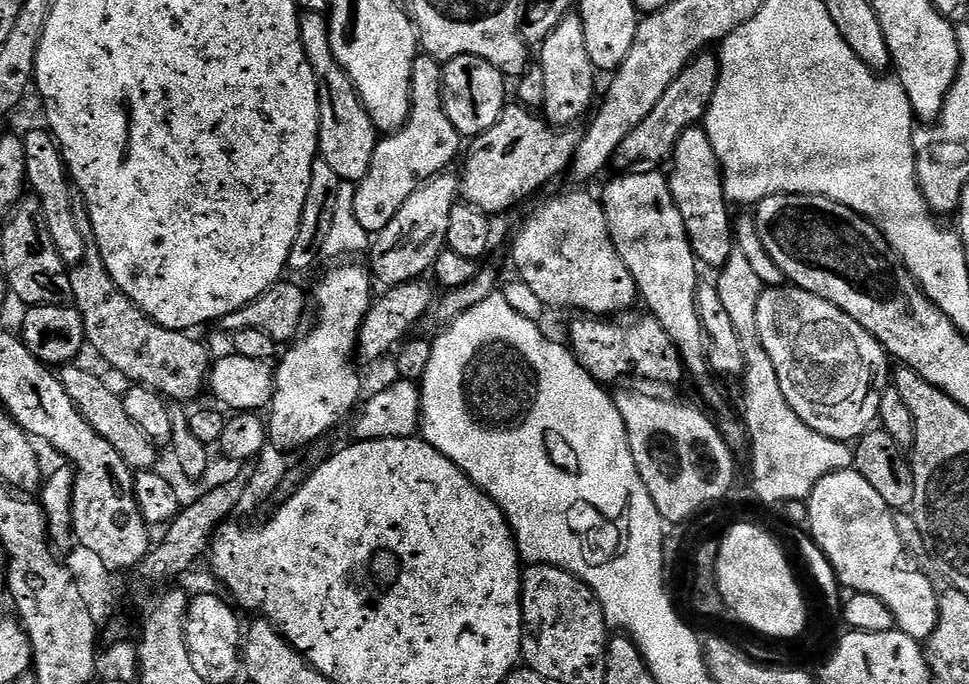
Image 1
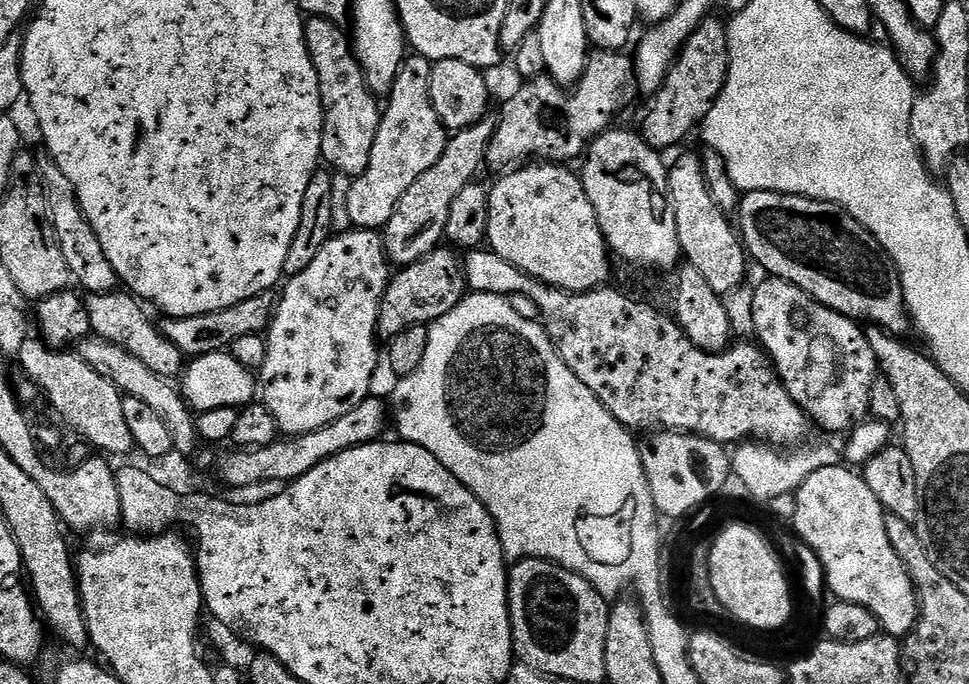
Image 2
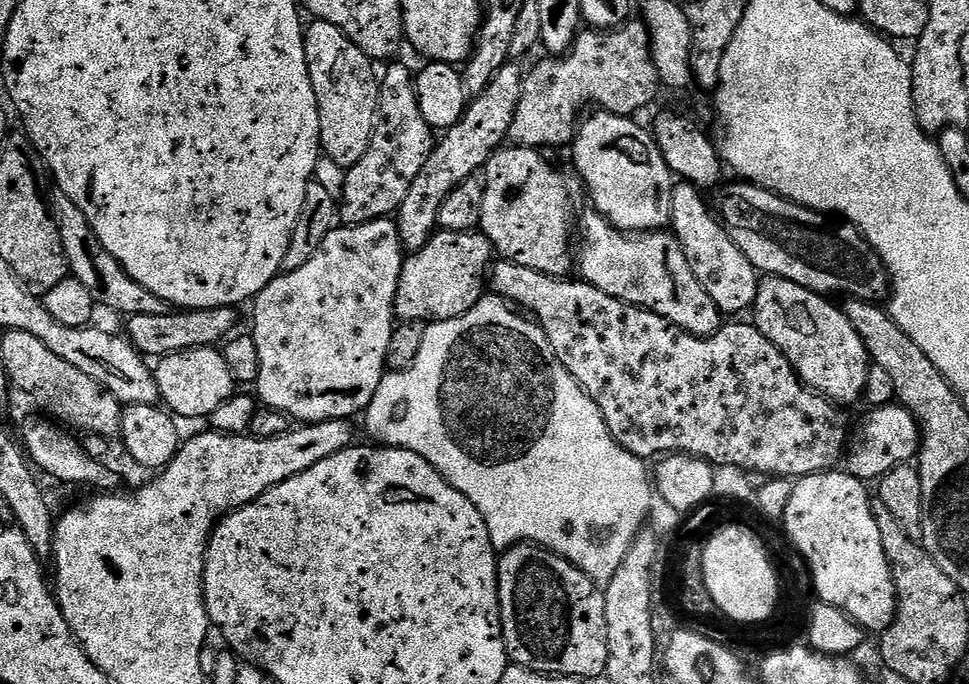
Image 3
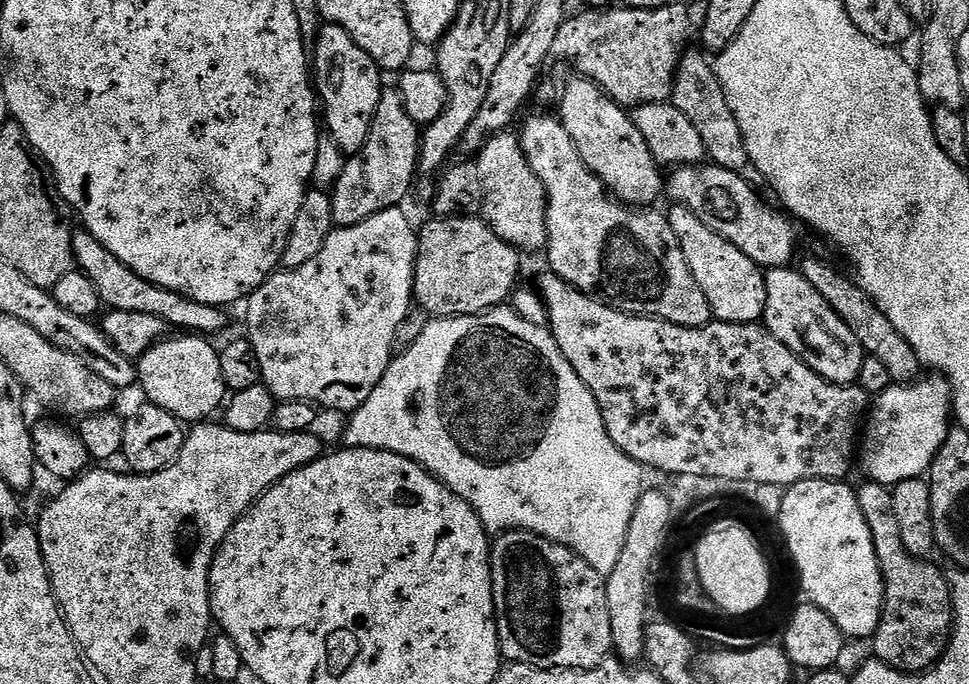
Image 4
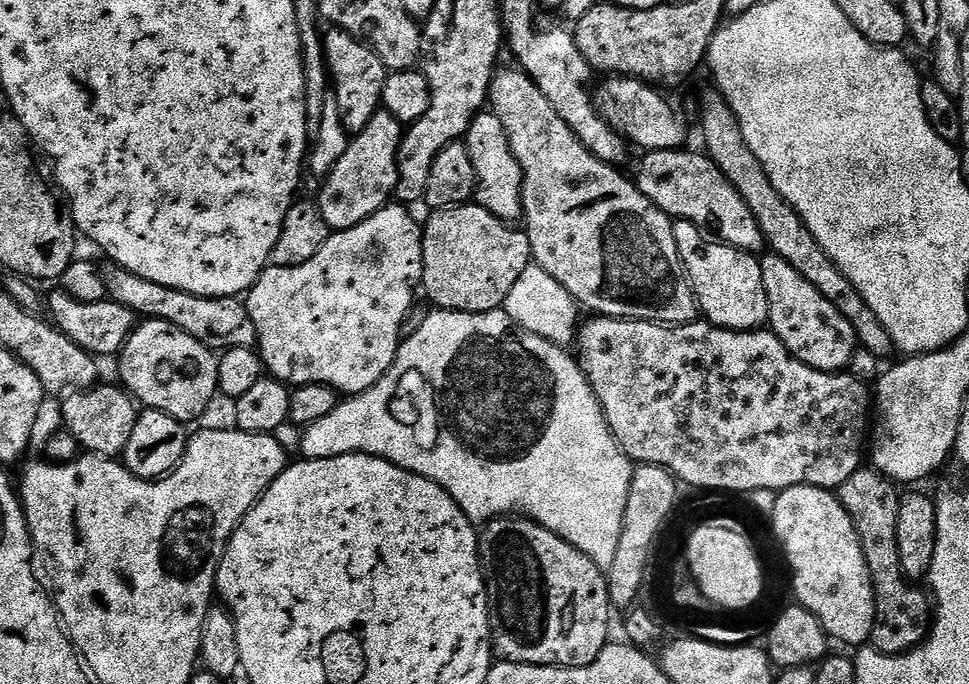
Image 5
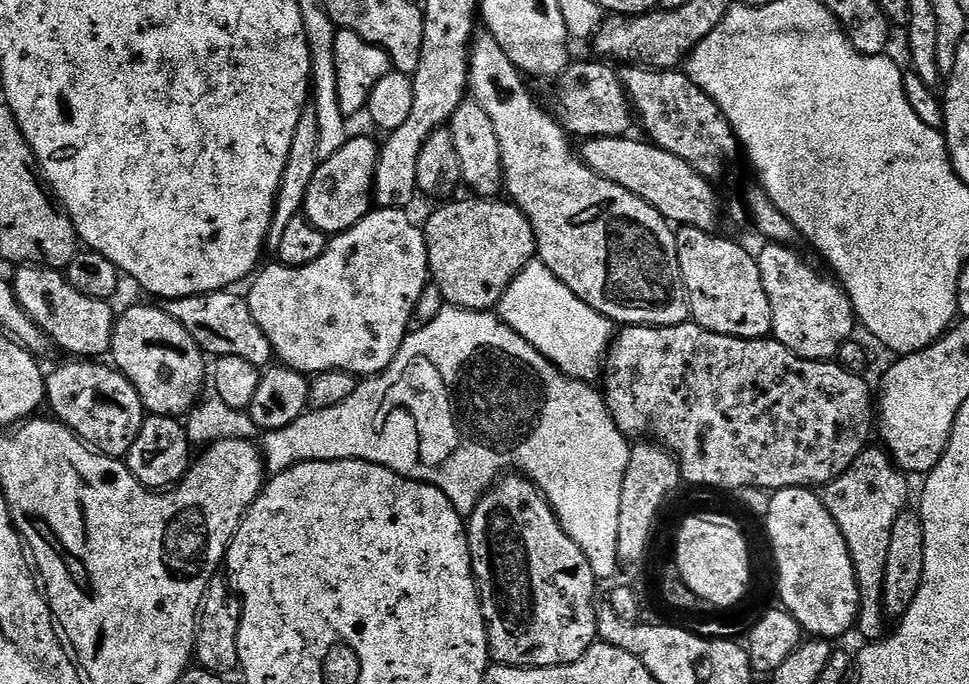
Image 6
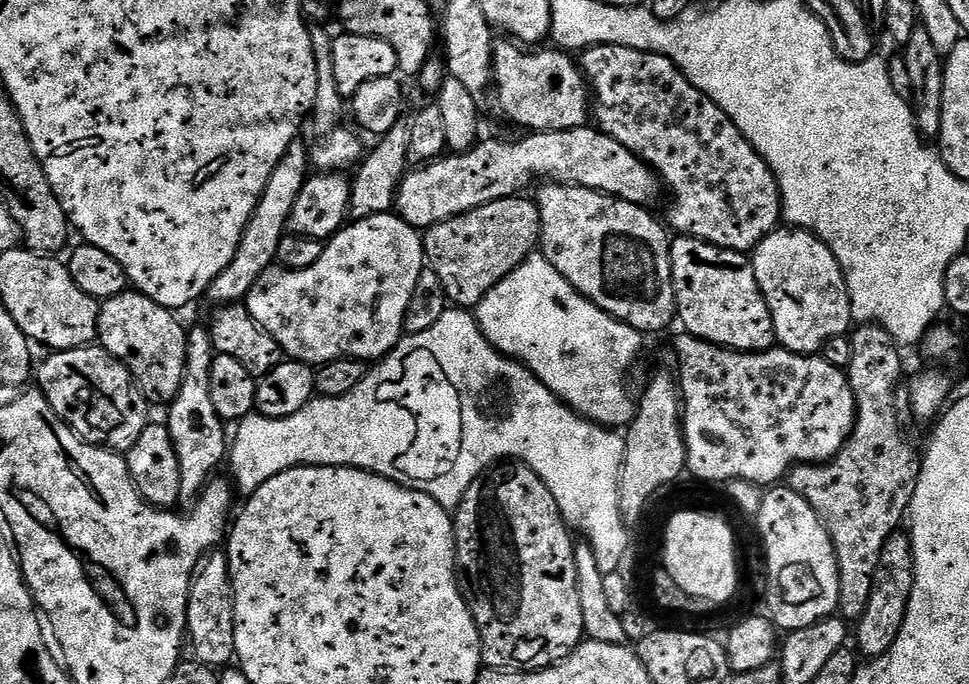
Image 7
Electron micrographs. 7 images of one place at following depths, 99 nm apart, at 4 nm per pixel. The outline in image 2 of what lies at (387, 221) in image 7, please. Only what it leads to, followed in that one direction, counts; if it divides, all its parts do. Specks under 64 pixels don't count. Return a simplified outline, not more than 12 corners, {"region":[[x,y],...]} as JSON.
{"region":[[376,230],[287,277],[258,370],[285,437],[369,399],[390,279]]}

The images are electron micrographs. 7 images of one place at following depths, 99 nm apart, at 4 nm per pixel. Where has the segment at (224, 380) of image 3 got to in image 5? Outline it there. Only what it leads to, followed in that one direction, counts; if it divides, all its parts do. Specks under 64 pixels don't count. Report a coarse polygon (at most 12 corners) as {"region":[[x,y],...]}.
{"region":[[141,319],[118,354],[145,409],[196,420],[218,396],[218,356]]}

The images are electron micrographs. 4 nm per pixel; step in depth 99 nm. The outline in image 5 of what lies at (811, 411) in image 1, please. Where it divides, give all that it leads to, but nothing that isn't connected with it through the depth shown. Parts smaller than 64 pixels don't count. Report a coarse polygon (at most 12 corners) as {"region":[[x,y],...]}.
{"region":[[760,265],[770,331],[794,358],[845,371],[850,322],[790,266]]}

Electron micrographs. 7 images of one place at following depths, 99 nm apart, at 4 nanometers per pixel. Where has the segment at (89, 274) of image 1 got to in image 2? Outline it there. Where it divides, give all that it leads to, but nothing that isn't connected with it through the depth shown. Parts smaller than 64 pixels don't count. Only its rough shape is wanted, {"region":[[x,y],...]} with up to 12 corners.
{"region":[[124,290],[84,301],[99,339],[154,374],[176,378],[186,357]]}

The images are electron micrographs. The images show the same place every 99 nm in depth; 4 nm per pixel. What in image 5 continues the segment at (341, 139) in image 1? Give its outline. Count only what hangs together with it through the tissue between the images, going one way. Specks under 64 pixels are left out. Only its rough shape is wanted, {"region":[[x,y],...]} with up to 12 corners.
{"region":[[340,28],[323,33],[330,95],[349,134],[382,108],[390,75]]}

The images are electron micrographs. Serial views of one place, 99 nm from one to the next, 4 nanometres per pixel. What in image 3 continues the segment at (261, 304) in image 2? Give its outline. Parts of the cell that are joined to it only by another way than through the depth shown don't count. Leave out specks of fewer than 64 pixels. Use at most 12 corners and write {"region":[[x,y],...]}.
{"region":[[236,308],[127,317],[146,358],[216,348],[237,331]]}

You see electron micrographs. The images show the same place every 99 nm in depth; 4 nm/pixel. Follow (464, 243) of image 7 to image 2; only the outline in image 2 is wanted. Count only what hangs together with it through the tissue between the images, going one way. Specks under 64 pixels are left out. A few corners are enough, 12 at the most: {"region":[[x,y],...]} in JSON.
{"region":[[451,247],[388,281],[376,331],[435,325],[466,296]]}

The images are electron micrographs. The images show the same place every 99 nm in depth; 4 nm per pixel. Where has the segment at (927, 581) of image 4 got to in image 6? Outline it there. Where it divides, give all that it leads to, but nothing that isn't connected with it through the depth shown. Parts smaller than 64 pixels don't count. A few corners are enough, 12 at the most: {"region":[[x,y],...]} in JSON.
{"region":[[865,447],[822,488],[860,595],[855,631],[885,635],[880,603],[890,530],[909,477]]}

